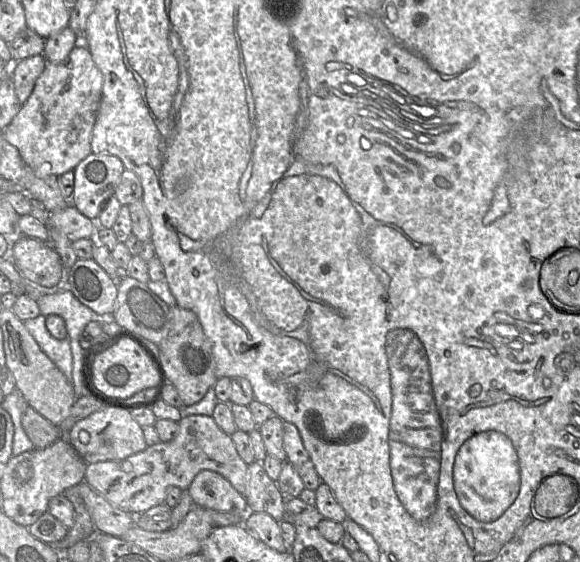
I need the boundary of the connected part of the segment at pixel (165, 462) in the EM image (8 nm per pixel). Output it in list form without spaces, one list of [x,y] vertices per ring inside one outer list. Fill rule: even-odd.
[[[188,415],[178,421],[178,435],[171,441],[147,446],[143,451],[122,460],[87,464],[84,482],[113,506],[132,515],[140,515],[154,506],[164,504],[170,487],[188,490],[202,470],[221,474],[244,495],[247,468],[231,437],[217,426],[212,416]]]

